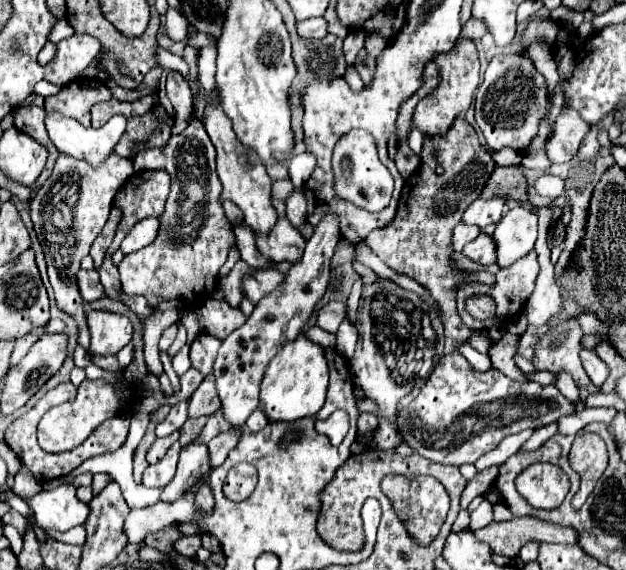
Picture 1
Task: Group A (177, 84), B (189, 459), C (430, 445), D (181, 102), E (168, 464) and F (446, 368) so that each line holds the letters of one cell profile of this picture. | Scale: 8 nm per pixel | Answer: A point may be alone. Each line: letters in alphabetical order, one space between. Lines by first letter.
A D
B
C F
E

